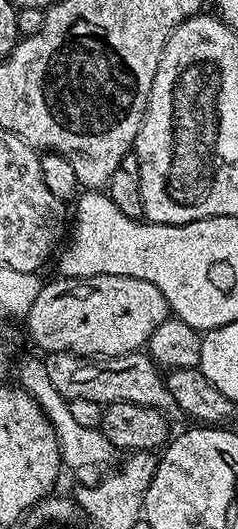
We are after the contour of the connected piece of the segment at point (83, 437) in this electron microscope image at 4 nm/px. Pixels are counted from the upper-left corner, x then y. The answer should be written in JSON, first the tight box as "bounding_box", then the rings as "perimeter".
{"bounding_box":[17,357,117,484],"perimeter":[[[42,357],[25,359],[20,366],[18,363],[17,374],[18,370],[18,385],[26,390],[27,395],[43,409],[53,432],[57,436],[59,455],[63,458],[63,466],[66,469],[71,469],[80,478],[80,483],[94,484],[98,482],[104,471],[116,461],[117,451],[115,447],[109,444],[109,440],[103,435],[102,430],[85,428],[82,424],[77,424],[73,412],[69,412],[68,399],[64,398],[61,392],[57,392],[57,388],[53,388],[53,380],[49,380],[47,363]]]}

